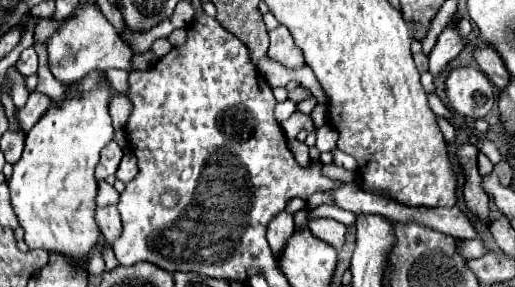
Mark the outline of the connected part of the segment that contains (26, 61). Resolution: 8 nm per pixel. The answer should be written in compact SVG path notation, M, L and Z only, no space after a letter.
M26 48L16 64L16 68L20 68L20 72L24 72L24 76L32 76L38 70L38 54L34 48Z

